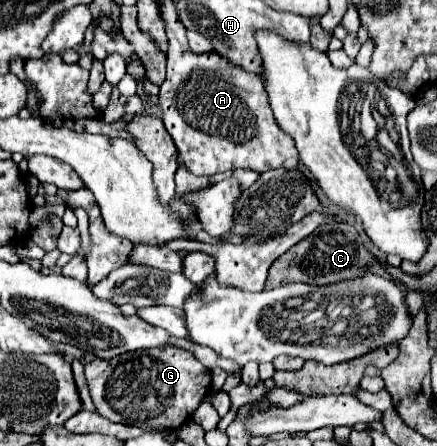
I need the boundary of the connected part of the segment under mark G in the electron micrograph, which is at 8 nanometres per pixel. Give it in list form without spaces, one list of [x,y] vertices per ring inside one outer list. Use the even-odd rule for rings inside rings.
[[[153,348],[121,354],[111,360],[85,364],[85,378],[99,416],[143,430],[177,430],[211,392],[211,372],[189,352],[179,348]]]

